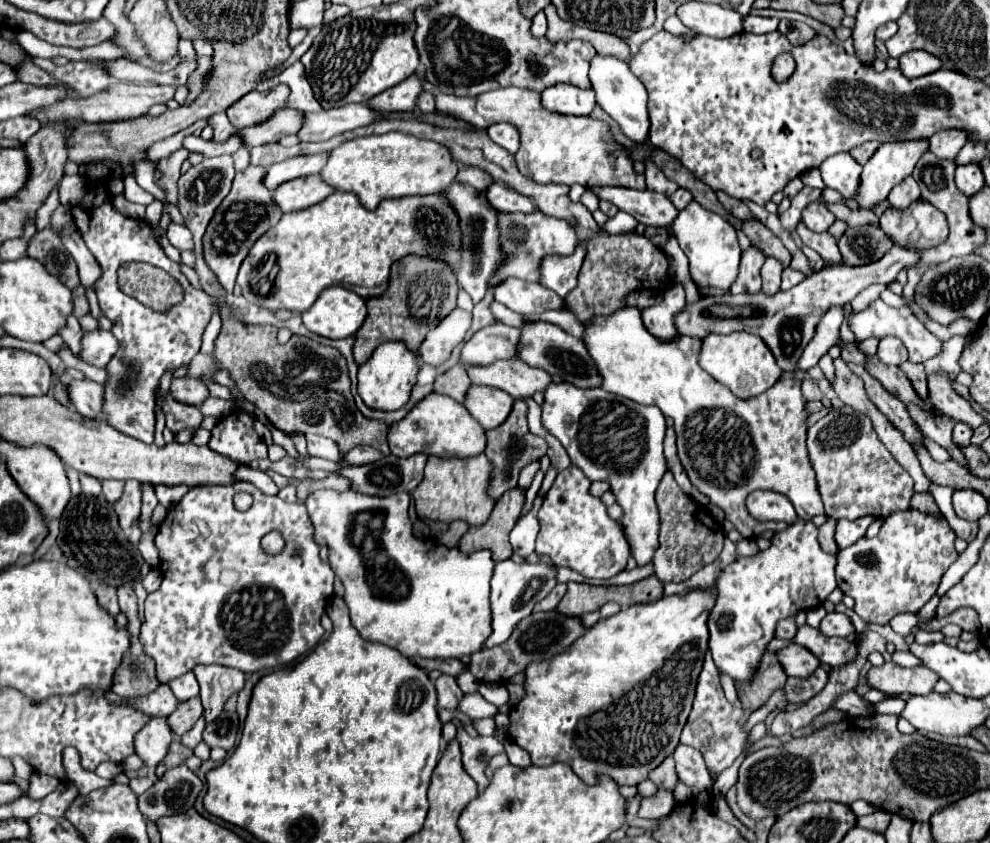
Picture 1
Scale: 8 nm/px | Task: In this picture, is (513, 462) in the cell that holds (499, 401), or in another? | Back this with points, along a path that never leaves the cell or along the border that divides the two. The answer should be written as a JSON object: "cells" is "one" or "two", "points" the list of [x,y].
{"cells":"two","points":[[487,431],[493,430],[494,428],[499,428],[508,419],[508,416],[512,413],[512,408],[515,399]]}

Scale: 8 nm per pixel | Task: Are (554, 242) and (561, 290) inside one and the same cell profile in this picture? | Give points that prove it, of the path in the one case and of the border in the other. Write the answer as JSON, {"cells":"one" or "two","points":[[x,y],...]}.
{"cells":"two","points":[[538,282],[540,279],[539,267],[541,261],[546,256],[569,256],[570,254],[573,254],[579,241]]}

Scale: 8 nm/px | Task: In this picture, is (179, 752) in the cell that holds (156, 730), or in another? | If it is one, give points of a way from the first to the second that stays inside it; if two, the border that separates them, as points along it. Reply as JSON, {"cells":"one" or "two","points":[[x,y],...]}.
{"cells":"two","points":[[153,771],[156,769],[156,766],[164,759],[164,756],[166,756],[166,754],[168,753],[170,744],[172,743],[172,740],[175,737]]}

